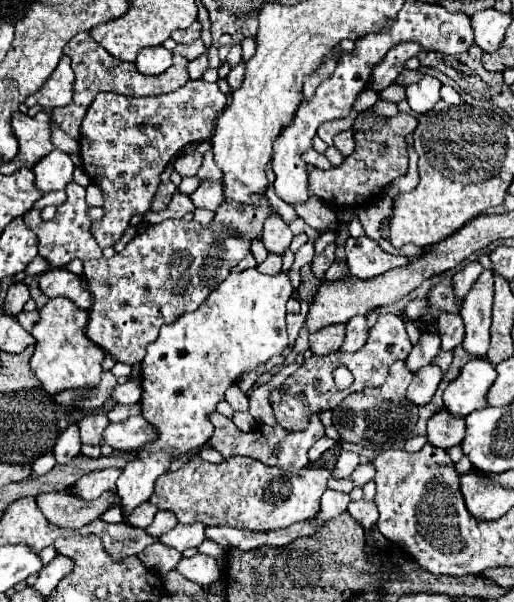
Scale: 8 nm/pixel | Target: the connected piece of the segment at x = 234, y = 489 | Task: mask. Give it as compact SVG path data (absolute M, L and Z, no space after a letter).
M193 456L183 468L175 472L167 472L155 482L155 492L149 498L151 504L155 504L159 510L171 510L179 522L191 524L191 522L203 522L207 526L233 526L239 530L279 530L287 528L295 522L307 520L317 514L319 510L319 498L327 490L327 480L331 478L331 470L325 468L305 468L299 472L283 472L277 466L267 466L259 460L235 456L227 458L219 464L211 464L201 460L199 456Z

